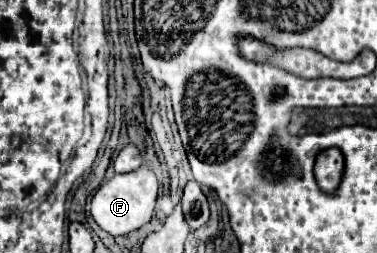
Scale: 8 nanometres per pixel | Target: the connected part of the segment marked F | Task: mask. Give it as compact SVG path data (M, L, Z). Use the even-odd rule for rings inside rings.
M140 166L134 172L114 174L110 180L106 180L96 190L96 194L92 196L92 208L90 208L90 212L92 212L94 222L102 230L106 230L112 236L120 236L120 234L128 234L132 230L138 230L146 222L150 222L150 218L154 214L156 196L158 196L156 174L150 168Z

